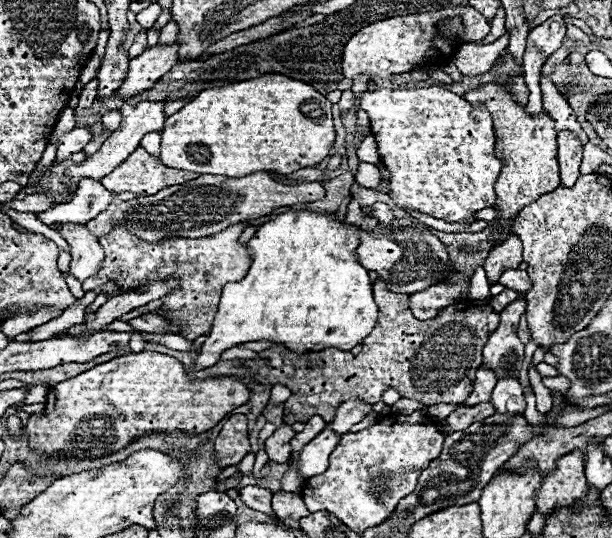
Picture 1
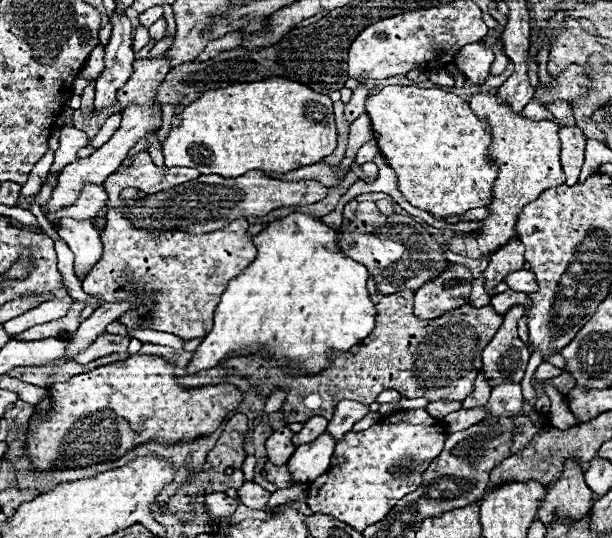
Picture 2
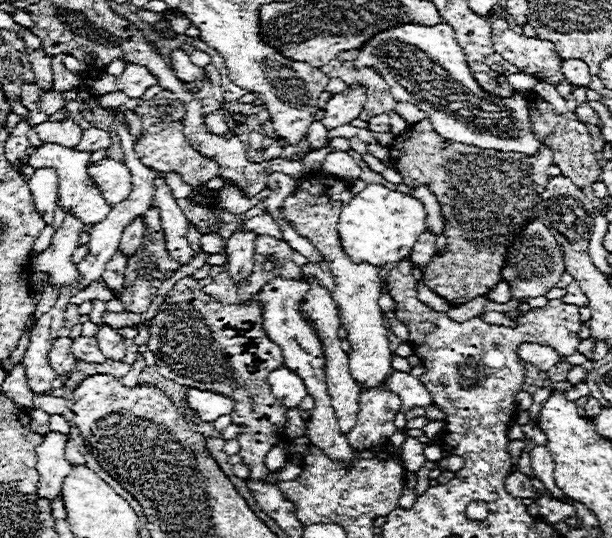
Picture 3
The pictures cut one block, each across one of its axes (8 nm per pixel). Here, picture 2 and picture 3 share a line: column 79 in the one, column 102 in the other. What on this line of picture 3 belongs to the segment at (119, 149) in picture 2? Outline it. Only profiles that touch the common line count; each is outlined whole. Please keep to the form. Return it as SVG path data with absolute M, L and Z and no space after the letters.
M104 158L88 168L88 174L92 174L96 186L104 194L104 200L108 206L116 206L124 202L132 192L132 180L130 172L122 162Z

